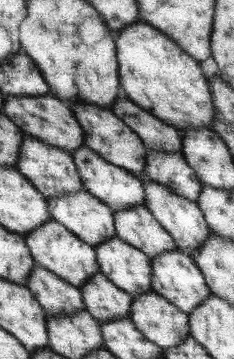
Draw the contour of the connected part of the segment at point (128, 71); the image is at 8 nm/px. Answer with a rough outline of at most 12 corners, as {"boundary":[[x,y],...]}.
{"boundary":[[140,20],[113,40],[121,95],[212,129],[199,63]]}

